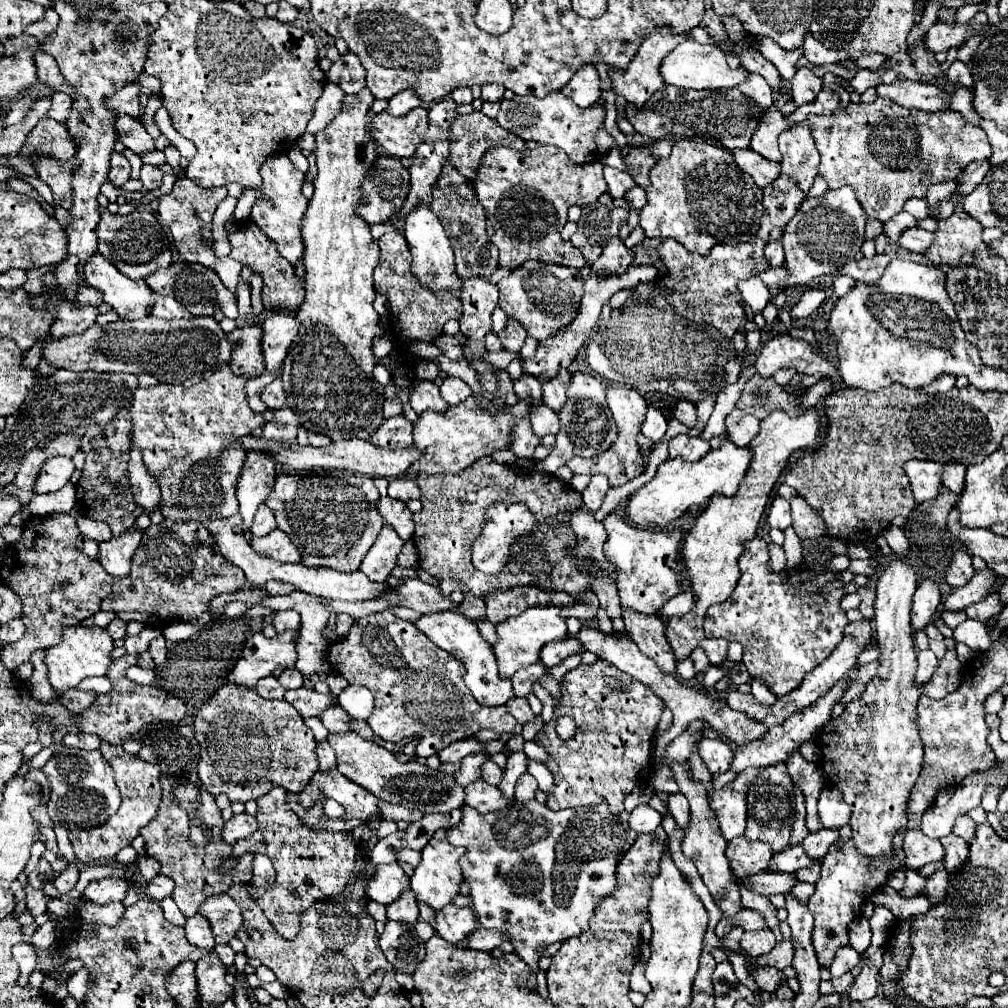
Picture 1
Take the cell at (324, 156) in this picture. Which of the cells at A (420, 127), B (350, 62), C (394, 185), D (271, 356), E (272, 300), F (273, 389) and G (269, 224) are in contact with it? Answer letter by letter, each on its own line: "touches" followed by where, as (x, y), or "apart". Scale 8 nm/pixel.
A: touches (371, 135)
B: touches (356, 93)
C: touches (363, 194)
D: touches (292, 340)
E: touches (303, 297)
F: touches (283, 390)
G: touches (299, 229)

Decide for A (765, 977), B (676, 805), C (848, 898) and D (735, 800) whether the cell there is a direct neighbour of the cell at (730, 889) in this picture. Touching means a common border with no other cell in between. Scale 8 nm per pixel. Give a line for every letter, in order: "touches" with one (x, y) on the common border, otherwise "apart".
A: apart
B: touches (688, 805)
C: apart
D: touches (716, 819)

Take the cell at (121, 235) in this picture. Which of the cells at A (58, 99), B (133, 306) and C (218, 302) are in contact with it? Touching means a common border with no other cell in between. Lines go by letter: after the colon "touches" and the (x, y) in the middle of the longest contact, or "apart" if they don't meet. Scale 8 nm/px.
A: apart
B: touches (118, 268)
C: touches (158, 269)

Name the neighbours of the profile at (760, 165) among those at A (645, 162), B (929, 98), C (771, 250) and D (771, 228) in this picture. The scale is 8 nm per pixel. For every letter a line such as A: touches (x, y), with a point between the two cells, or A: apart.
A: apart
B: apart
C: apart
D: touches (776, 178)

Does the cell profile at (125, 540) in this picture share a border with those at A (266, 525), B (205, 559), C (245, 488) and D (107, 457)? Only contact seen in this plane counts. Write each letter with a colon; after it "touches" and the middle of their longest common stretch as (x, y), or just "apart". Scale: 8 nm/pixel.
A: apart
B: touches (130, 558)
C: apart
D: touches (123, 531)

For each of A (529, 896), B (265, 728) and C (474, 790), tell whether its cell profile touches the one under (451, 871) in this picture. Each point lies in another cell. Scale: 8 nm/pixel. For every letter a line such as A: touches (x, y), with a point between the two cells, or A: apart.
A: touches (460, 858)
B: apart
C: apart

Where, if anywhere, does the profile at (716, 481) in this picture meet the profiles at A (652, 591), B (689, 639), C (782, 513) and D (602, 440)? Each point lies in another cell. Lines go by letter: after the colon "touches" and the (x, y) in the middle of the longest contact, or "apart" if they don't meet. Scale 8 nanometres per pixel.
A: touches (643, 526)
B: touches (739, 483)
C: apart
D: apart

